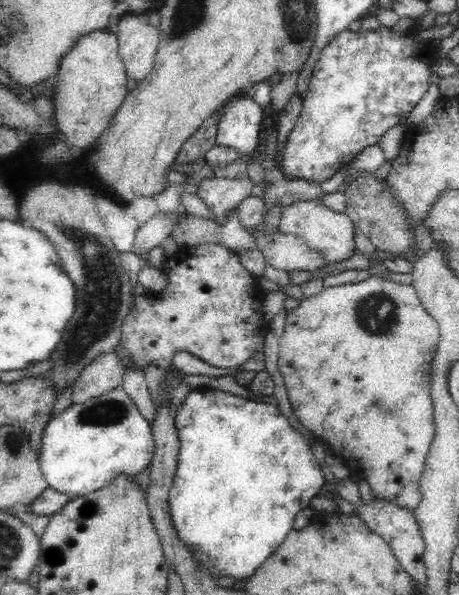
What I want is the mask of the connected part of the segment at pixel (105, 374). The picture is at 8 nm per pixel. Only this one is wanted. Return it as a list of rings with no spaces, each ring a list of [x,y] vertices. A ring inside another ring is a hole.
[[[116,351],[100,354],[80,371],[80,376],[73,384],[73,403],[81,404],[104,392],[120,388],[123,369],[124,365]]]

